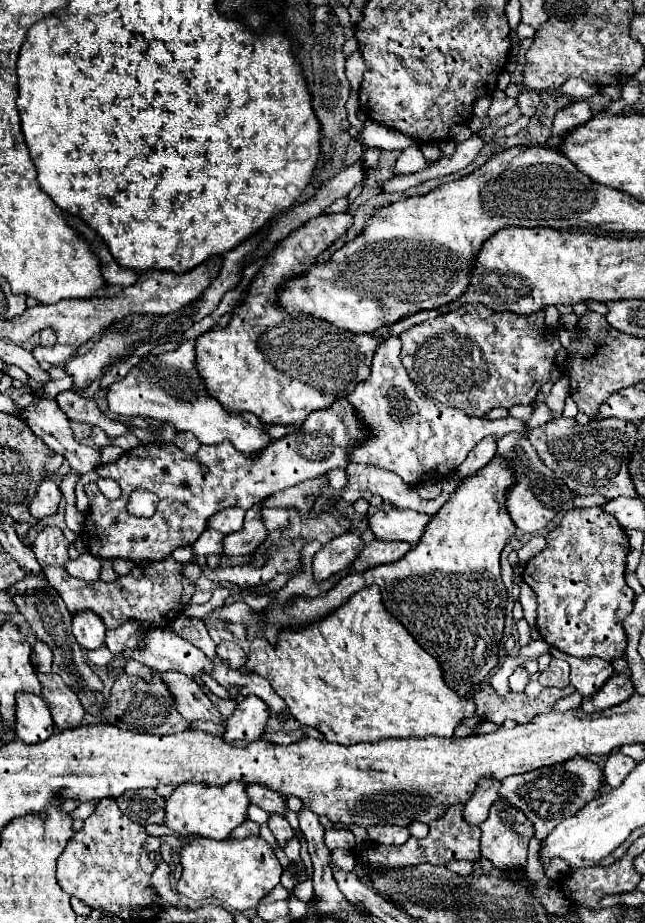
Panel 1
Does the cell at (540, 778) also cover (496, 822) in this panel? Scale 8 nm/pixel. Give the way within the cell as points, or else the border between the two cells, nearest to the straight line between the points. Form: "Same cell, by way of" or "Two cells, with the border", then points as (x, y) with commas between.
Two cells, with the border (498, 800), (520, 809), (525, 814), (525, 817), (527, 817), (527, 820), (533, 824), (534, 836)

